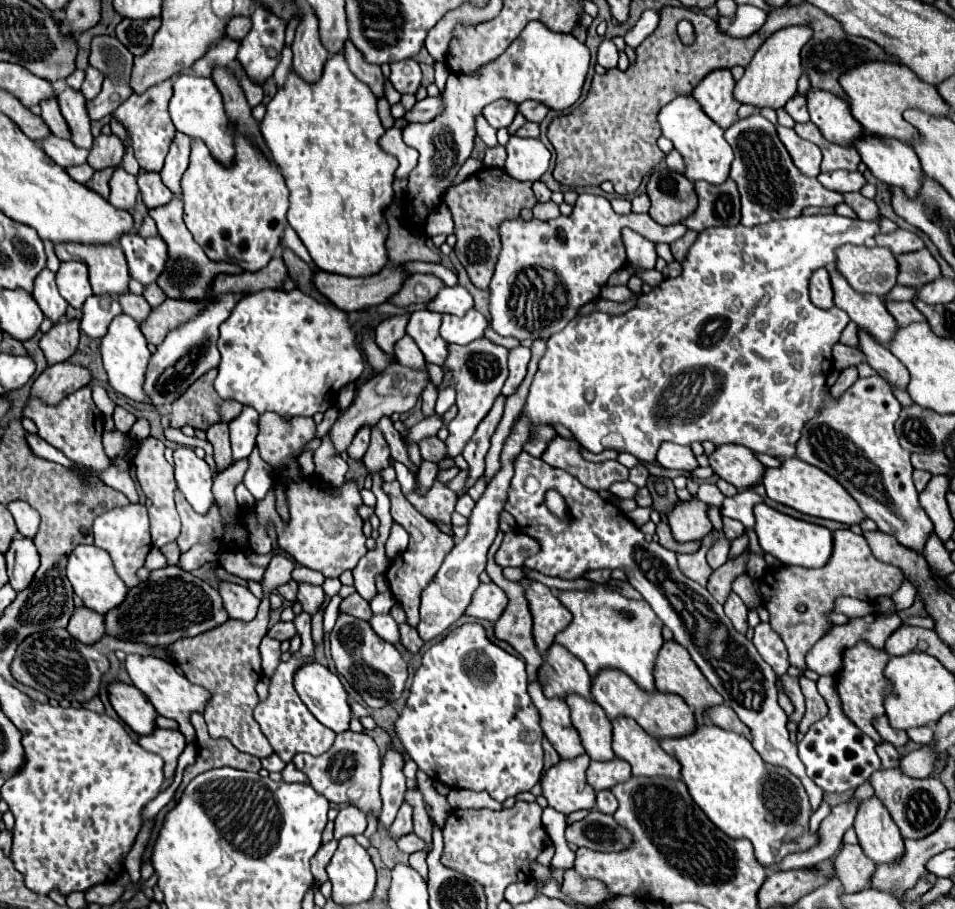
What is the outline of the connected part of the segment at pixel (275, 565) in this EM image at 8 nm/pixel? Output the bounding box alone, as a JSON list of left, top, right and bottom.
[262,554,296,596]

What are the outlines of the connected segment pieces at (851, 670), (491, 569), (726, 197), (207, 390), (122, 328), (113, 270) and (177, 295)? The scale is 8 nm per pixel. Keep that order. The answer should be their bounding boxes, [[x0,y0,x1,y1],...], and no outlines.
[[836,642,890,744],[486,554,542,682],[682,180,740,230],[170,370,242,430],[102,314,152,404],[54,242,128,296],[150,198,242,300]]

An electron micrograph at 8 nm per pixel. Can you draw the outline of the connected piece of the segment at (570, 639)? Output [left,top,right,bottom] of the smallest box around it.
[554,586,664,692]

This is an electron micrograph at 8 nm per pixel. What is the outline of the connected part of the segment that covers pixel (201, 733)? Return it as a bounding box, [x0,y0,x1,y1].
[174,714,262,802]

